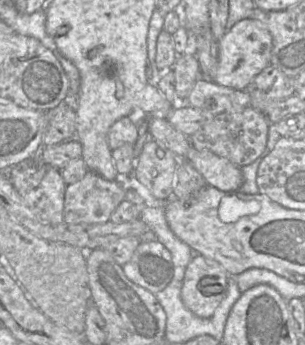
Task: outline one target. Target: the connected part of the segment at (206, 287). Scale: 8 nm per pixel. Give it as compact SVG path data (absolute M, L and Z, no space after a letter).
M194 252L181 289L184 305L199 317L211 317L226 297L229 276L220 264Z

